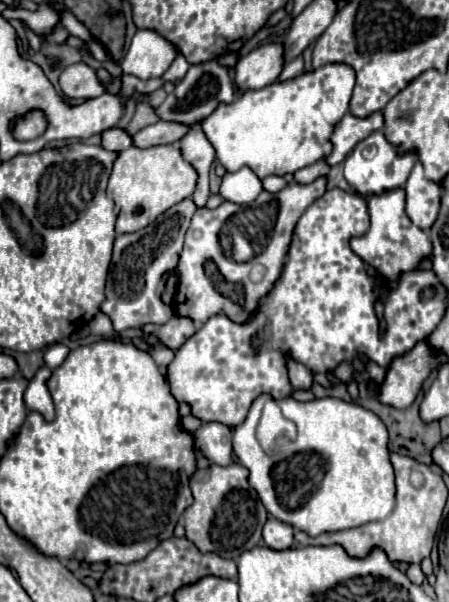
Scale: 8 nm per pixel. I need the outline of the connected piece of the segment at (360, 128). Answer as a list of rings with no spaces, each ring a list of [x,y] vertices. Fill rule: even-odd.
[[[350,112],[336,124],[336,130],[332,132],[332,154],[326,158],[326,164],[328,166],[334,166],[334,164],[340,164],[350,152],[352,148],[368,138],[372,132],[376,130],[382,130],[384,122],[382,122],[382,114],[376,112],[368,118],[356,118],[352,116]]]

